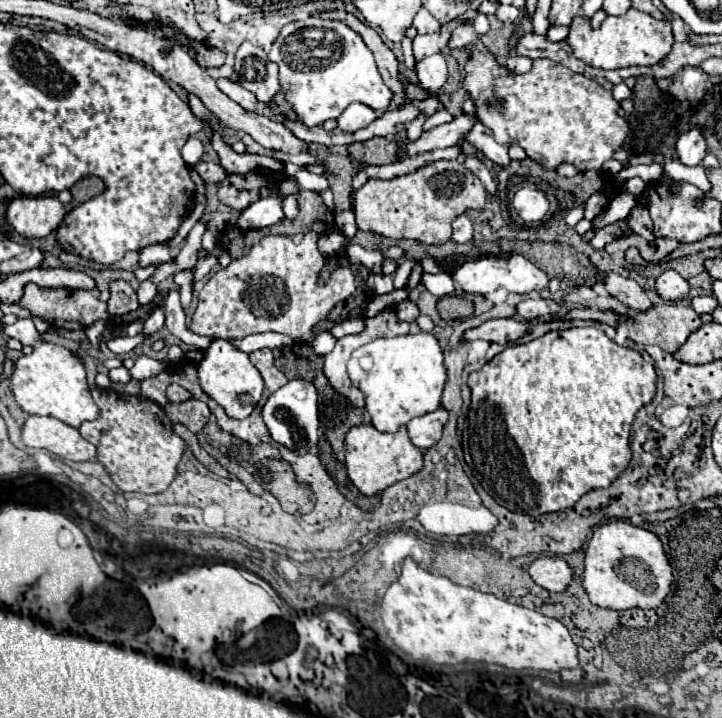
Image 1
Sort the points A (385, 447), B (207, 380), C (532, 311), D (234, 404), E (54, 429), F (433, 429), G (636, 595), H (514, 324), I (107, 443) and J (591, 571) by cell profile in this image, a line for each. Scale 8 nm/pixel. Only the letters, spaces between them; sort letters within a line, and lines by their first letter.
A
B D
C
E
F
G J
H
I

